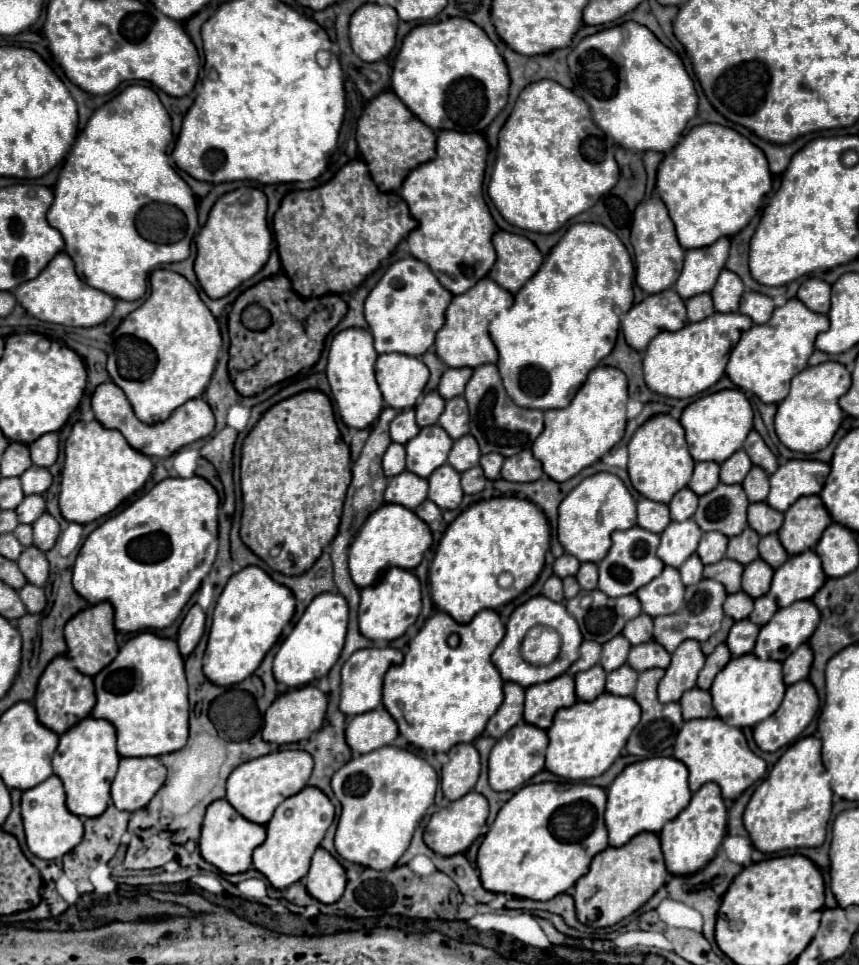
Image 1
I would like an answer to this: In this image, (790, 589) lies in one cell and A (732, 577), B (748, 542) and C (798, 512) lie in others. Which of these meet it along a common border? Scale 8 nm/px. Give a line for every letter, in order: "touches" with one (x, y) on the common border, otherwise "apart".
A: apart
B: apart
C: touches (801, 552)

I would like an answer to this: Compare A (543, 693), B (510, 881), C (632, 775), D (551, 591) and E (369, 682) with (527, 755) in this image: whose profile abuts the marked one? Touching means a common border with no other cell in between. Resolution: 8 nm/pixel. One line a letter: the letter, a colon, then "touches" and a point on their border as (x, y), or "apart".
A: touches (533, 725)
B: touches (522, 786)
C: apart
D: apart
E: apart

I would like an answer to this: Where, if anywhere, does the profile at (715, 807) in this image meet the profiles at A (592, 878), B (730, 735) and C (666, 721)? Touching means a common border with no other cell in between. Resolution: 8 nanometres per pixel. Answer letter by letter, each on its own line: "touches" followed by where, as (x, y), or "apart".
A: touches (662, 852)
B: touches (715, 784)
C: apart

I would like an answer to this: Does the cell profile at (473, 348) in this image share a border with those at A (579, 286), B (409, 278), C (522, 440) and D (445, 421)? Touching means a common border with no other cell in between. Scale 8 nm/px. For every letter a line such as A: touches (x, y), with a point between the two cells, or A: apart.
A: touches (489, 329)
B: touches (443, 323)
C: touches (486, 364)
D: apart

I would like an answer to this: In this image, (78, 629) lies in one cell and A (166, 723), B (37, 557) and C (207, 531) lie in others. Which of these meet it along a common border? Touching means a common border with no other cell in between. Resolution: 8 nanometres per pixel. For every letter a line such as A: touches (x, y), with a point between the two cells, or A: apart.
A: touches (110, 662)
B: apart
C: touches (113, 610)

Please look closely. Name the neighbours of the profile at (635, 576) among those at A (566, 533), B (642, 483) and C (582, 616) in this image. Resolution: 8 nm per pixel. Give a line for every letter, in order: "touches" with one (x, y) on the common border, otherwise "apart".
A: touches (611, 541)
B: apart
C: touches (612, 596)

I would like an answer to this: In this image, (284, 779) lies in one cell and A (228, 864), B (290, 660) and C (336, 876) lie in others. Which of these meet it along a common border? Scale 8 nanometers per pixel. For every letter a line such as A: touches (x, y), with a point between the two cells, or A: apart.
A: touches (241, 814)
B: apart
C: apart

